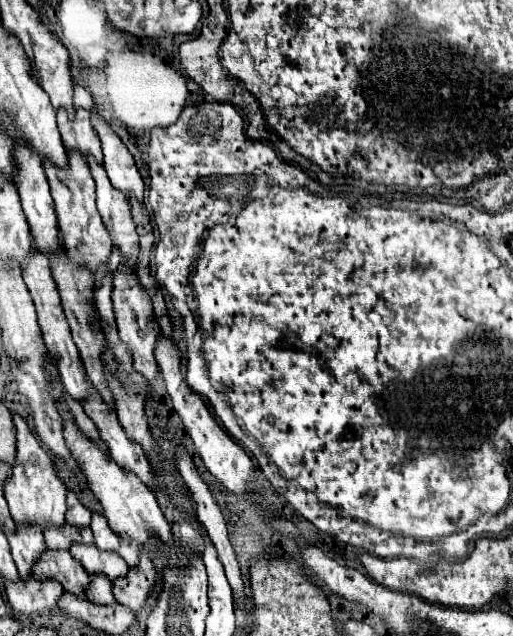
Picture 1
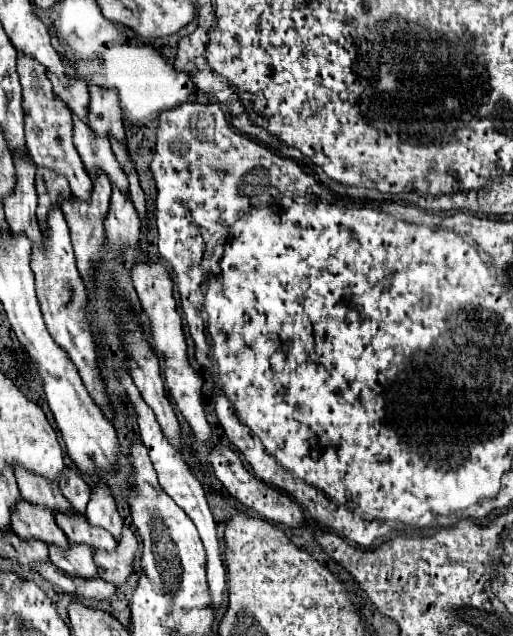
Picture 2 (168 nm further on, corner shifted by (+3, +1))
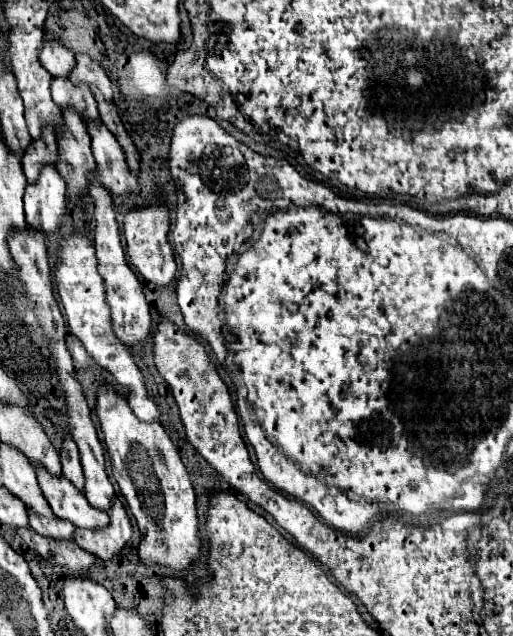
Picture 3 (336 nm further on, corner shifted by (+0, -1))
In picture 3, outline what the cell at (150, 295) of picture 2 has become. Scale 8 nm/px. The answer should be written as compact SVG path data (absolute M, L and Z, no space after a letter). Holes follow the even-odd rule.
M154 200L148 208L136 210L124 218L124 236L128 242L130 262L138 268L138 272L144 276L146 282L156 286L168 286L176 278L176 272L178 272L172 248L166 238L168 228L170 228L170 214L160 204L160 200Z

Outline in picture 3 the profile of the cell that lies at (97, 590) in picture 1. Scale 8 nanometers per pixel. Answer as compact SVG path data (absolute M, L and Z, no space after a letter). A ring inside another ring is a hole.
M28 510L28 516L30 516L30 526L34 532L38 532L40 536L46 536L46 538L54 538L54 540L64 540L64 542L70 542L74 540L74 524L66 524L66 520L46 520L42 516L34 516L34 512Z

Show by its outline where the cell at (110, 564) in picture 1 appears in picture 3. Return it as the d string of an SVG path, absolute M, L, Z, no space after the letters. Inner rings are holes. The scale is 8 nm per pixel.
M42 468L36 470L40 488L44 492L44 498L48 500L52 512L56 518L70 520L78 528L88 528L88 530L104 530L108 528L110 520L106 512L98 512L96 508L90 508L86 496L82 492L74 492L74 486L64 478L52 478L42 472Z

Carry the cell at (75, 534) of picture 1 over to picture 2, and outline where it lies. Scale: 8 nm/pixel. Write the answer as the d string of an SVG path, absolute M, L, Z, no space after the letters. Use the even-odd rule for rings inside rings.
M13 470L21 496L29 502L45 504L49 510L61 510L71 512L71 504L63 494L59 494L57 482L47 482L45 478L39 478L39 474L31 474L31 470Z

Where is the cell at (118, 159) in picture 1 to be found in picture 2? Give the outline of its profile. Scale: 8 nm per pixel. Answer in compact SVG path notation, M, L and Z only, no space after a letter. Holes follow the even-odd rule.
M89 82L89 126L103 136L117 136L117 140L125 142L123 120L119 98L115 98L115 90L103 90L101 86Z

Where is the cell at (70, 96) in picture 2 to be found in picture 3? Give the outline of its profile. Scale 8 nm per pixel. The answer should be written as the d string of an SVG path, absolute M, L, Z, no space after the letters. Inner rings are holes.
M44 42L40 52L40 64L56 78L68 78L76 66L72 50L58 46L56 42Z

